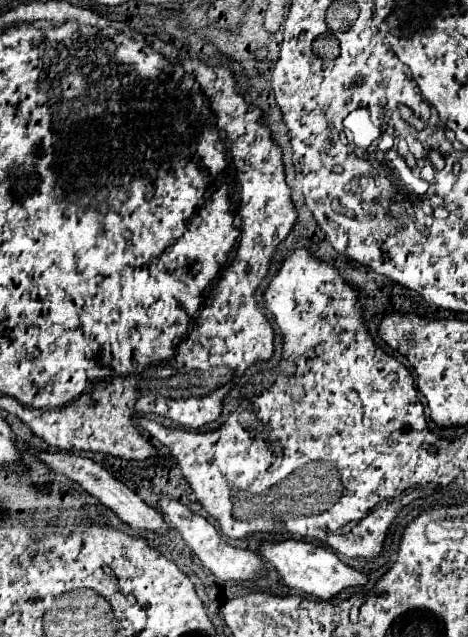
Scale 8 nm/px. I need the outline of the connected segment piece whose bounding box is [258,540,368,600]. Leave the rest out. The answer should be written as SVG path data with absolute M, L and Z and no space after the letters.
M284 540L284 542L262 542L260 552L264 562L272 564L282 580L286 582L288 588L300 590L304 594L310 594L314 598L320 600L330 600L334 596L338 596L342 590L346 588L356 588L356 586L364 586L368 582L368 576L350 568L348 564L344 564L330 548L320 548L318 544L312 542L302 542L302 540Z

